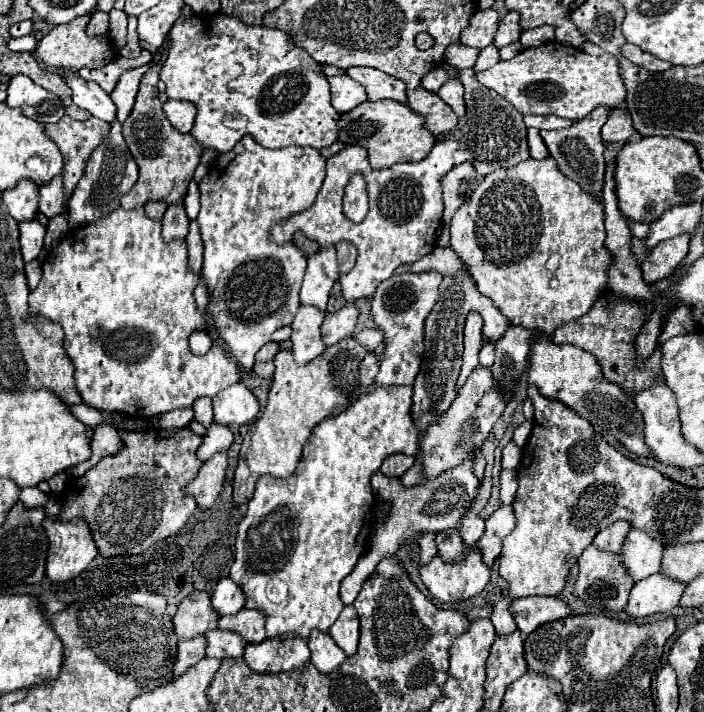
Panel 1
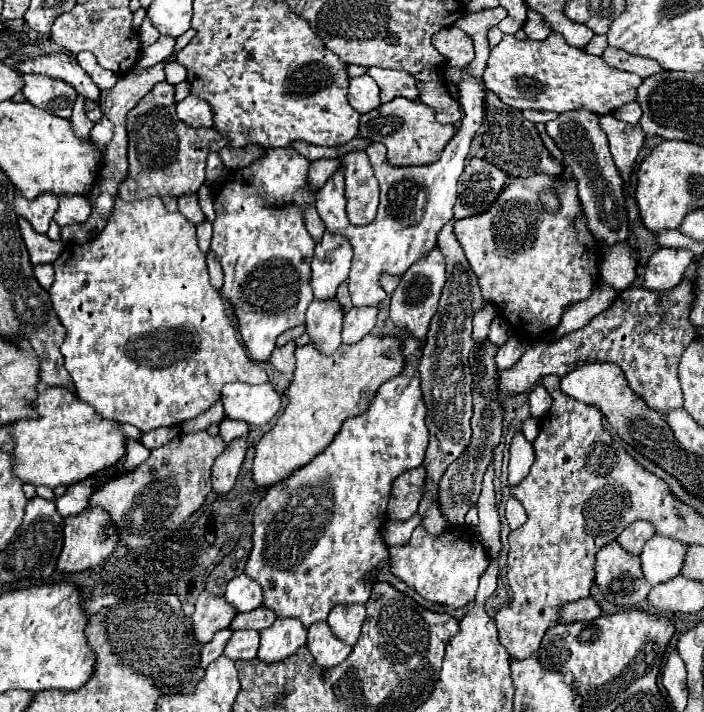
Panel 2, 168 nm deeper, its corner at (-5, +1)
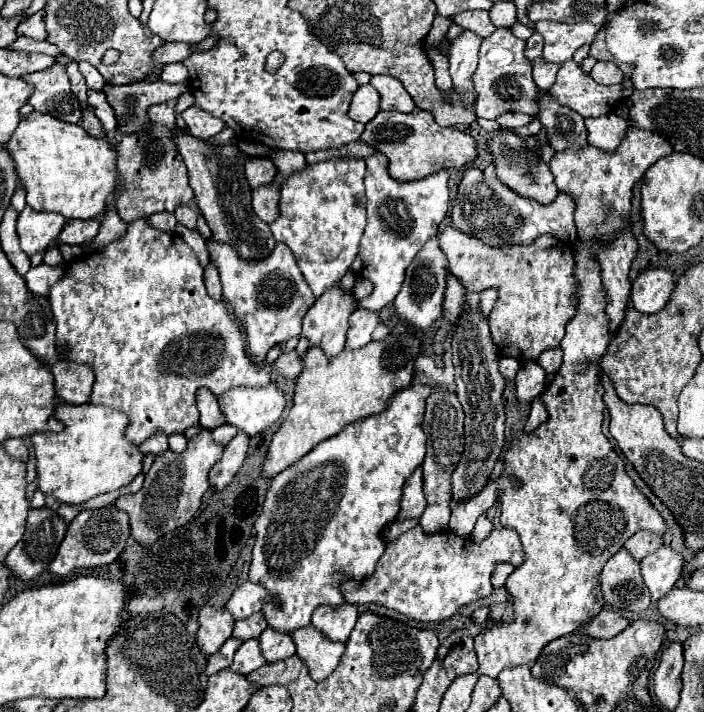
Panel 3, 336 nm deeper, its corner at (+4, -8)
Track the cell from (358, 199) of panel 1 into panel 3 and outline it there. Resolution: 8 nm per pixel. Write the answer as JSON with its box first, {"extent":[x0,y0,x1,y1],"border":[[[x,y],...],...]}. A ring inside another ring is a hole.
{"extent":[271,158,367,298],"border":[[[331,158],[321,164],[307,166],[303,172],[281,184],[281,214],[271,224],[271,232],[277,242],[285,242],[293,250],[315,298],[319,298],[327,288],[339,284],[341,276],[357,256],[359,238],[367,222],[363,176],[363,158]]]}

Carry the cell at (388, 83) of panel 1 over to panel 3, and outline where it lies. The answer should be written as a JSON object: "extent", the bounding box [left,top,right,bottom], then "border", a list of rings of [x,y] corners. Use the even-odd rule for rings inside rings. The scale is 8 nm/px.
{"extent":[369,76,415,112],"border":[[[373,76],[369,82],[381,96],[381,110],[397,110],[397,112],[413,112],[415,102],[405,90],[405,86],[393,76]]]}

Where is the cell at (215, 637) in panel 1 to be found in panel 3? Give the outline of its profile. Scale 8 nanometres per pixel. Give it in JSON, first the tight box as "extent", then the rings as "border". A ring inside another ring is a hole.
{"extent":[229,640,265,676],"border":[[[245,640],[237,648],[237,652],[233,656],[233,664],[229,668],[233,672],[239,672],[239,674],[245,676],[245,674],[253,672],[255,668],[261,668],[263,664],[265,664],[265,658],[263,658],[263,654],[259,650],[259,642],[257,640]]]}

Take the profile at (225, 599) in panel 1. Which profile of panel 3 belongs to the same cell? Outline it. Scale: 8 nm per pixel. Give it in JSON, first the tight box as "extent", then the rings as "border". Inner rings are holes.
{"extent":[225,582,269,620],"border":[[[245,582],[239,588],[235,588],[235,592],[227,600],[225,608],[235,616],[235,620],[239,620],[239,618],[247,618],[247,616],[259,612],[261,606],[267,602],[267,598],[269,598],[269,592],[263,586]]]}

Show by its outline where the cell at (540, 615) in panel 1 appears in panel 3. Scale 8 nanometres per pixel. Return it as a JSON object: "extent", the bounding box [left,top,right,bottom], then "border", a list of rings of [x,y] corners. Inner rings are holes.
{"extent":[583,610,629,638],"border":[[[601,610],[597,616],[593,616],[585,626],[583,632],[593,636],[593,638],[611,638],[625,630],[629,626],[629,620],[621,618],[617,612],[611,610]]]}

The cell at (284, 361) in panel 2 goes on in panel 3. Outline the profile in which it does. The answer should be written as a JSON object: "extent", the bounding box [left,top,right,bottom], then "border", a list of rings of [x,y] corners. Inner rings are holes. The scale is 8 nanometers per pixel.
{"extent":[273,352,301,378],"border":[[[285,352],[281,354],[275,362],[273,362],[273,368],[285,376],[285,378],[297,378],[299,372],[301,372],[301,358],[295,354],[295,352]]]}

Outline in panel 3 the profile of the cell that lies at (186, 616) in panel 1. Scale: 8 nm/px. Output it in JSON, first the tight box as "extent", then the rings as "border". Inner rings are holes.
{"extent":[197,606,233,654],"border":[[[203,606],[199,610],[199,630],[197,630],[197,644],[203,654],[215,654],[233,632],[233,616],[225,608],[211,608]]]}

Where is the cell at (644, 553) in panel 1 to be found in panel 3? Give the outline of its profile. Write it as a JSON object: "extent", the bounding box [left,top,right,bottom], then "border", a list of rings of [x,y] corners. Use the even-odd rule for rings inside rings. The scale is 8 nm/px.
{"extent":[641,546,683,602],"border":[[[669,546],[655,550],[641,560],[641,576],[651,592],[651,600],[657,602],[665,596],[683,574],[683,556]]]}

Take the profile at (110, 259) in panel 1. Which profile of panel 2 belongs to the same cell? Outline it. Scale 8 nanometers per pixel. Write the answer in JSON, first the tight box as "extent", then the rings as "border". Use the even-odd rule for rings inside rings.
{"extent":[48,197,268,433],"border":[[[146,197],[146,199],[138,199],[138,201],[116,199],[114,211],[108,219],[108,225],[104,227],[104,231],[84,245],[66,245],[60,259],[54,261],[54,271],[56,271],[56,277],[54,277],[54,283],[48,293],[50,293],[52,305],[54,305],[54,311],[60,319],[60,323],[66,327],[66,339],[60,347],[60,351],[64,355],[64,367],[68,369],[68,373],[74,379],[80,401],[94,405],[96,411],[100,411],[100,415],[104,415],[104,419],[134,425],[142,433],[148,433],[158,427],[174,427],[174,425],[180,425],[180,423],[204,413],[218,399],[220,387],[226,383],[232,383],[232,381],[266,383],[268,381],[266,369],[256,367],[254,359],[248,355],[248,351],[240,343],[238,331],[234,329],[234,325],[226,313],[220,291],[210,285],[206,255],[200,251],[198,241],[196,241],[196,227],[192,223],[188,223],[188,219],[182,213],[166,211],[160,197]]]}

